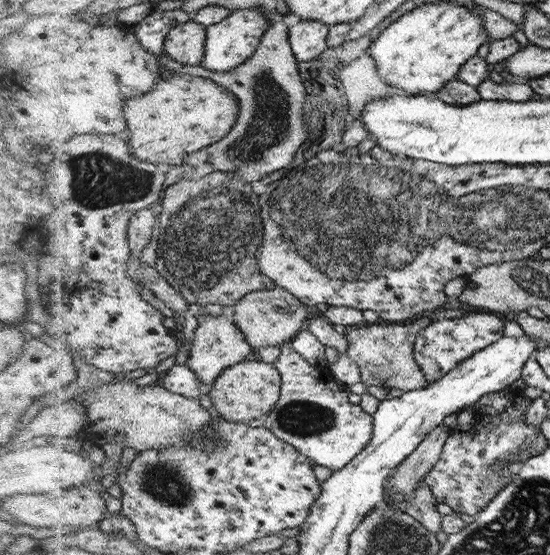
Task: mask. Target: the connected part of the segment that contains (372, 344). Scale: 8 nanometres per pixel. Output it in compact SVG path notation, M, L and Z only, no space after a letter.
M421 317L412 323L377 322L365 324L346 334L349 341L347 355L358 366L361 382L365 385L378 385L385 390L402 389L404 392L425 388L429 379L416 362L413 343L416 332L428 327L432 318Z

